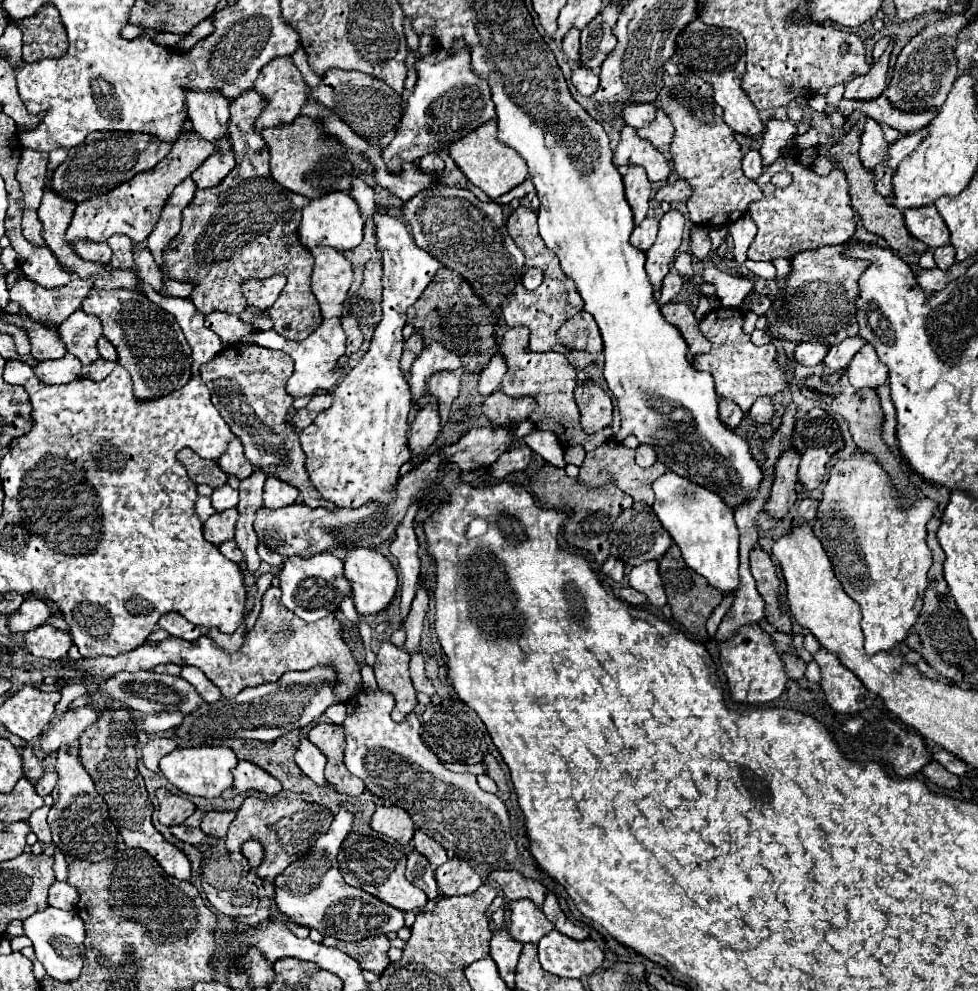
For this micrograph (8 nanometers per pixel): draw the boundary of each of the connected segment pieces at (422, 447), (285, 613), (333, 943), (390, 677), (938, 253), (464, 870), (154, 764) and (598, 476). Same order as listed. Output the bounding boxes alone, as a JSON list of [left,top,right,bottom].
[[408,401,440,455],[66,587,362,703],[322,935,390,975],[374,641,416,721],[934,245,956,269],[436,857,482,897],[142,737,176,771],[578,439,666,505]]

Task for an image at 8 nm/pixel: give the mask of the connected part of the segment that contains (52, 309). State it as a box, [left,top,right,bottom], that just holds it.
[10,273,96,325]

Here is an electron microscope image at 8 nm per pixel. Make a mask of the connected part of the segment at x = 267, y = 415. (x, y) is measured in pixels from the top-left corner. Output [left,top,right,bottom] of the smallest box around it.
[200,343,336,511]

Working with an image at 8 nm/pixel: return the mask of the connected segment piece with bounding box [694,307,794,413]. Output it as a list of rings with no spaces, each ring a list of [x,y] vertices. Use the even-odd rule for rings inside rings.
[[[726,307],[712,309],[700,321],[700,329],[702,333],[706,333],[706,339],[712,343],[712,349],[706,355],[696,355],[694,367],[698,371],[710,371],[718,395],[736,401],[740,409],[748,413],[756,397],[780,393],[790,383],[794,383],[794,371],[788,365],[780,367],[774,345],[756,347],[750,341],[750,335],[742,331],[742,323],[744,323],[744,313],[740,309],[726,309]]]

